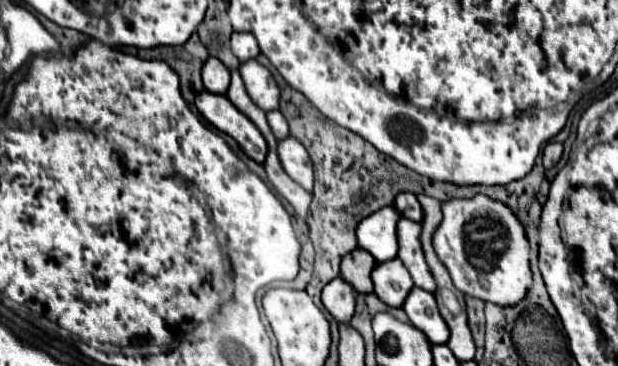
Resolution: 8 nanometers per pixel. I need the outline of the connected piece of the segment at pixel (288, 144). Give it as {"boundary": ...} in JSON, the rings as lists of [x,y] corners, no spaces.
{"boundary":[[[288,135],[286,139],[278,141],[278,155],[286,173],[304,189],[312,189],[312,161],[304,145],[292,135]]]}

